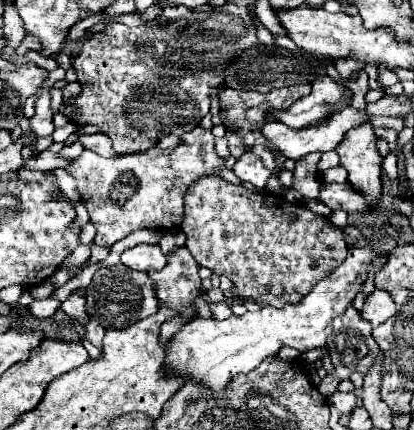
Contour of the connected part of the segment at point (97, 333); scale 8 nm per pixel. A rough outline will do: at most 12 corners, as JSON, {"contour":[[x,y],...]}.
{"contour":[[95,318],[85,326],[85,336],[101,348],[103,328]]}

